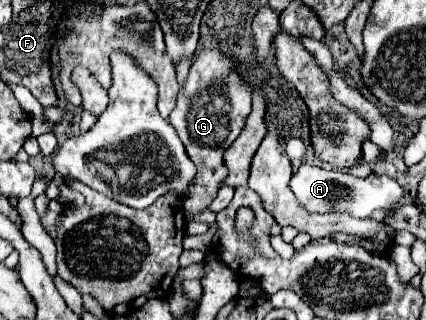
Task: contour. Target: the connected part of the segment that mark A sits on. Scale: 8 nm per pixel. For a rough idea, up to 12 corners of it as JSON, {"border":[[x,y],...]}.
{"border":[[302,163],[296,199],[312,213],[366,219],[396,209],[404,189],[386,175],[366,179]]}

